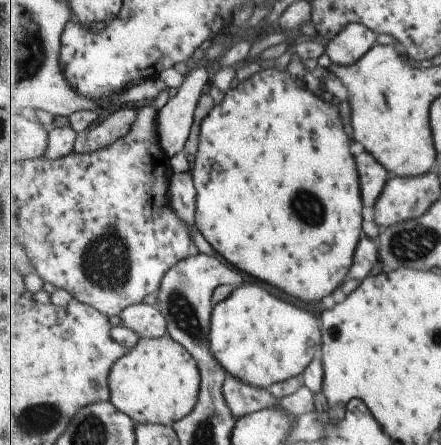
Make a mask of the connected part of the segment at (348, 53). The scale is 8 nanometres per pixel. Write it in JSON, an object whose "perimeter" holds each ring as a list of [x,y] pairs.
{"perimeter":[[[350,23],[344,27],[333,41],[328,42],[326,54],[332,61],[342,66],[359,62],[377,43],[376,33],[360,23]]]}

